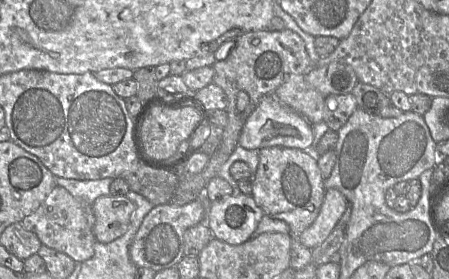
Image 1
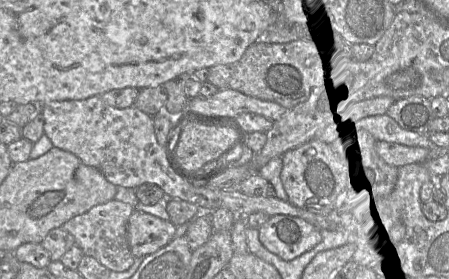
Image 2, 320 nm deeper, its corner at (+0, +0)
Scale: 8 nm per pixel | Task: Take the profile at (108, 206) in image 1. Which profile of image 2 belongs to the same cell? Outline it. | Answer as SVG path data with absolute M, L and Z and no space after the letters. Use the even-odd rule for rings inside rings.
M134 209L128 220L127 236L131 253L135 258L143 258L168 244L176 234L176 225L170 221Z

